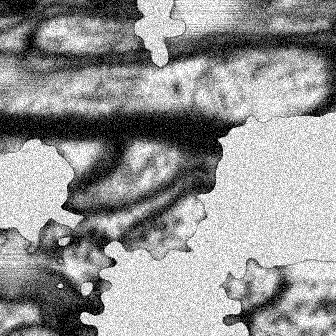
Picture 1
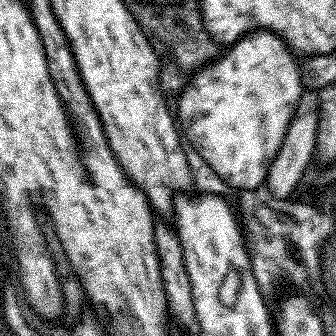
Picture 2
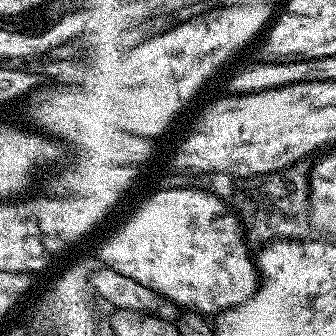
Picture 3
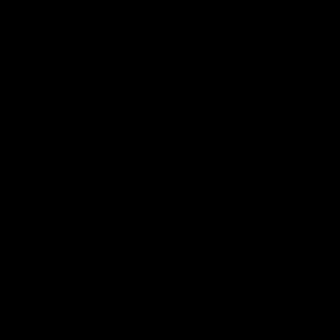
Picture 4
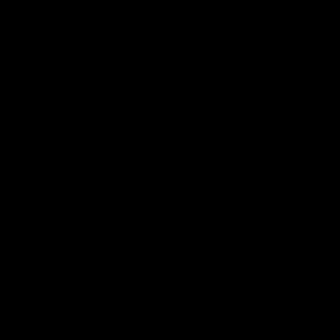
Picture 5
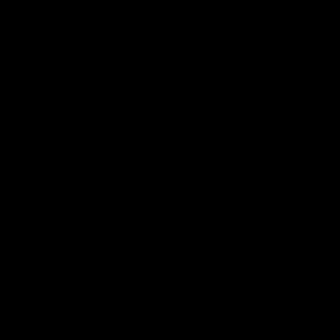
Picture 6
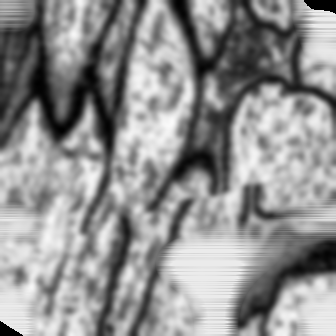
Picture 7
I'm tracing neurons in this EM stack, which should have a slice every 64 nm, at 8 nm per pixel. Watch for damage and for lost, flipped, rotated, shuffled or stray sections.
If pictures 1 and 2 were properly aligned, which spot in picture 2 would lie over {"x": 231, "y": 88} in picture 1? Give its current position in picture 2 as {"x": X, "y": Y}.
{"x": 2, "y": 119}

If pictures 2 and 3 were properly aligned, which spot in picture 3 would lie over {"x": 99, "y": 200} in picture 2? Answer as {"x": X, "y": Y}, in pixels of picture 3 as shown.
{"x": 177, "y": 86}

